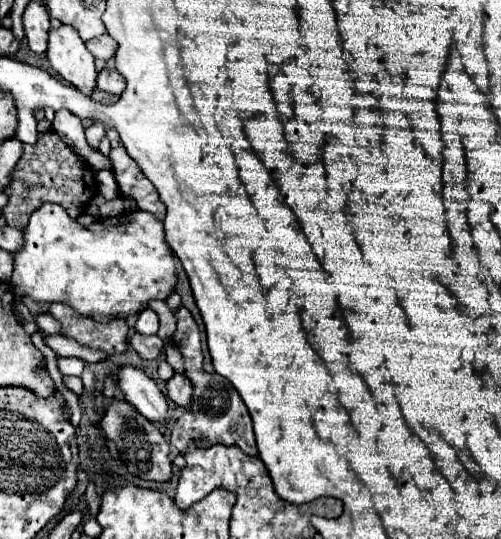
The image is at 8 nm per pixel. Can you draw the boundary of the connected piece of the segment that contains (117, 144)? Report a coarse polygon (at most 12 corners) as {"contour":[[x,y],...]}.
{"contour":[[107,129],[109,159],[121,197],[165,217],[155,185],[127,155],[119,133]]}

